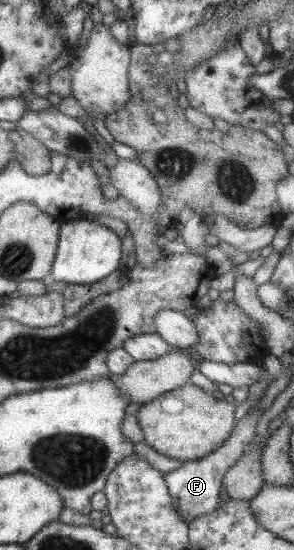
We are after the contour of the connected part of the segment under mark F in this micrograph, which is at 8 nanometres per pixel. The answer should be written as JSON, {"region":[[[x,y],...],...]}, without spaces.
{"region":[[[250,407],[246,415],[242,416],[240,421],[233,426],[230,436],[218,448],[214,448],[210,454],[202,456],[201,459],[182,461],[182,465],[177,469],[162,474],[166,487],[168,487],[168,493],[170,493],[170,508],[174,507],[178,511],[180,519],[184,519],[188,523],[192,519],[216,509],[216,505],[221,502],[218,496],[222,486],[222,475],[236,463],[238,457],[252,442],[256,432],[256,421],[262,416],[262,413]]]}

